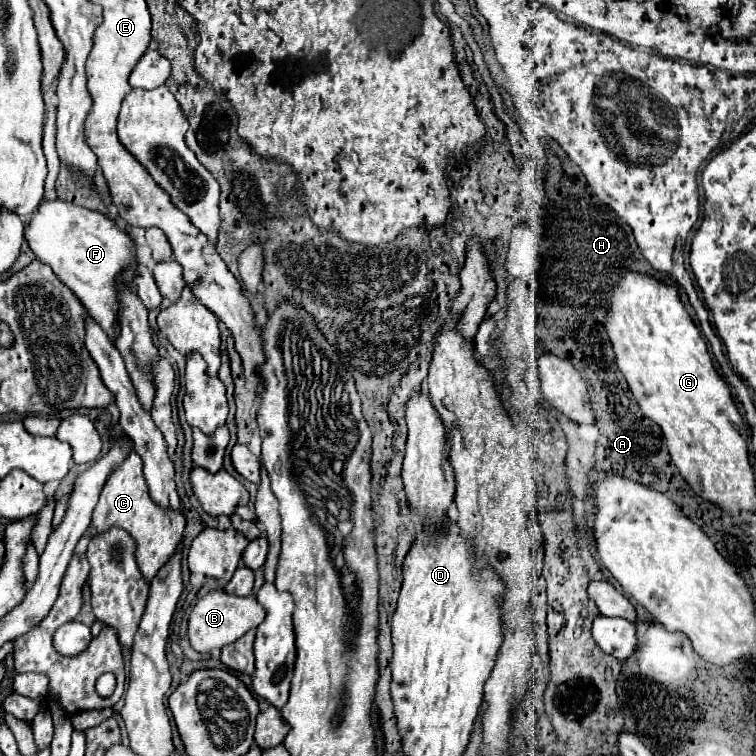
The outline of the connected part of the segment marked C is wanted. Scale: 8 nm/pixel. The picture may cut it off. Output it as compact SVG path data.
M132 451L128 459L116 467L116 471L108 477L98 505L94 507L92 521L90 521L90 539L106 533L112 527L120 527L130 533L130 537L136 541L136 563L142 573L142 577L150 583L160 567L164 567L170 557L176 553L176 547L182 539L182 525L186 525L182 513L172 513L172 511L160 511L154 507L152 499L148 499L148 489L142 477L142 459Z

